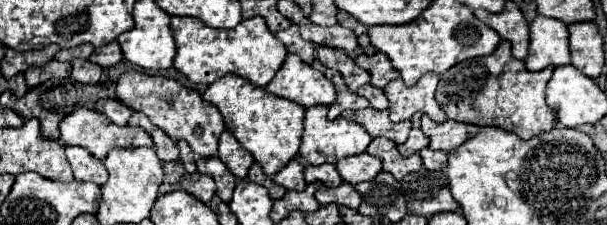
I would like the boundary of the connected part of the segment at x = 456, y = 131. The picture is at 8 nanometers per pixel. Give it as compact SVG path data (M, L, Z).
M423 115L421 131L429 137L429 149L447 153L447 151L459 147L461 143L465 143L467 139L471 139L473 135L477 135L479 127L477 125L469 125L469 123L451 121L451 119L447 119L445 123L439 125L433 119L429 119L427 115Z

